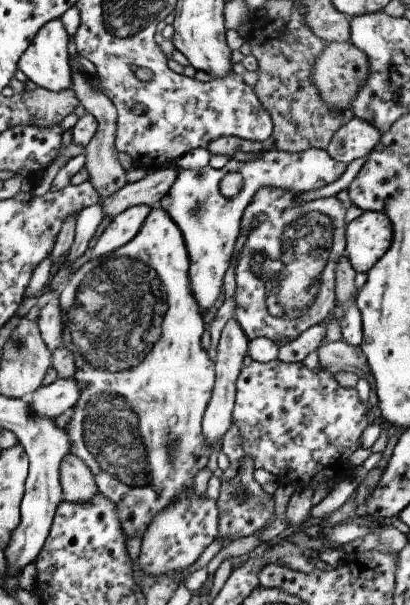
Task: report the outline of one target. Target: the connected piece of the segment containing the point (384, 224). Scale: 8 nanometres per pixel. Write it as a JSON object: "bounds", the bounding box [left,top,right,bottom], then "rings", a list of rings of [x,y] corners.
{"bounds":[345,210,393,273],"rings":[[[365,210],[345,227],[345,251],[354,271],[368,273],[390,249],[393,225],[385,213]]]}

